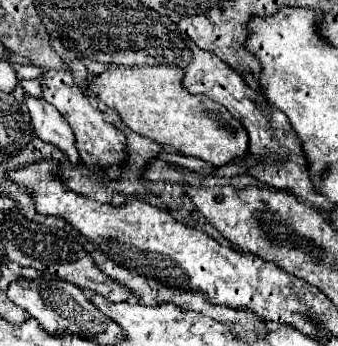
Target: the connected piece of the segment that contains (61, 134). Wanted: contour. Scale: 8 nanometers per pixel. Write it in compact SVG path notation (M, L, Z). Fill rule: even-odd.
M27 93L23 95L23 103L29 109L35 135L47 143L55 143L69 157L69 161L73 165L79 163L79 153L75 149L73 131L71 131L69 123L59 115L59 111L45 99L31 97Z

